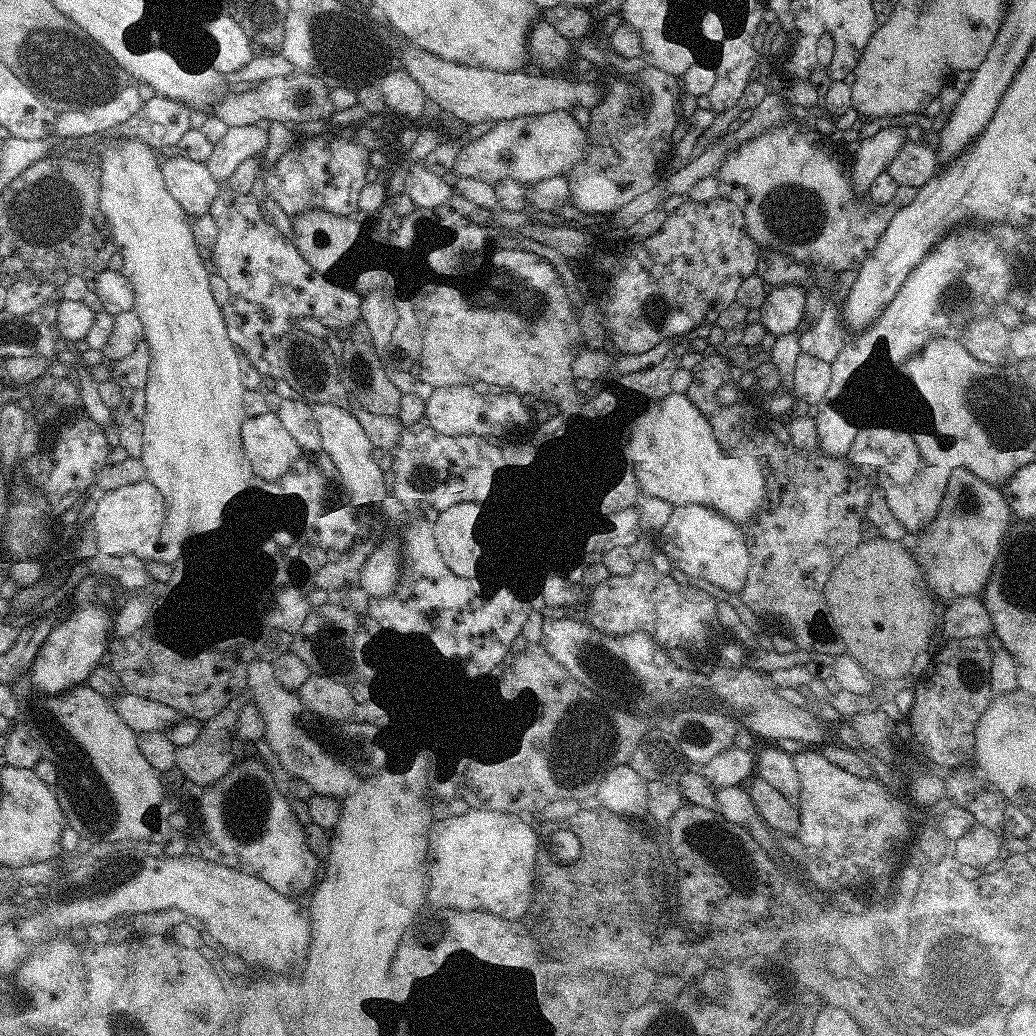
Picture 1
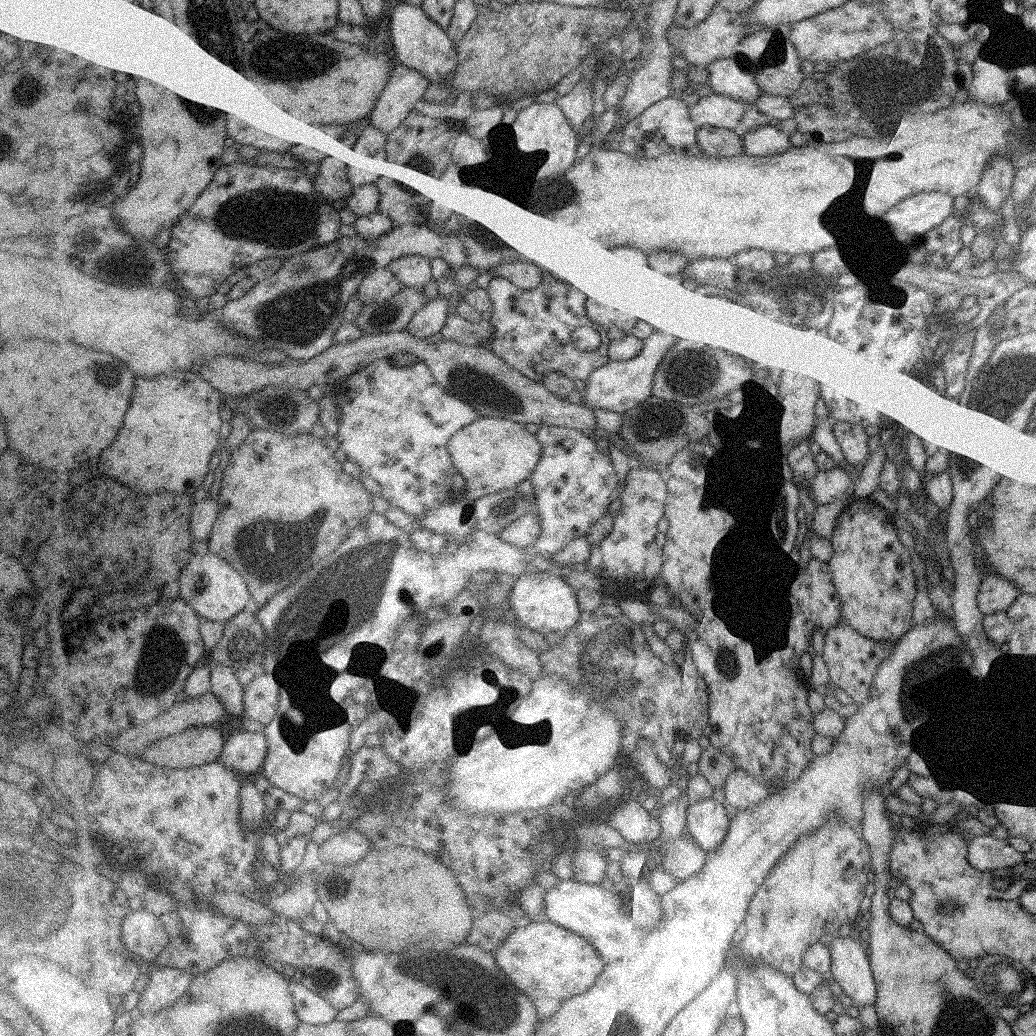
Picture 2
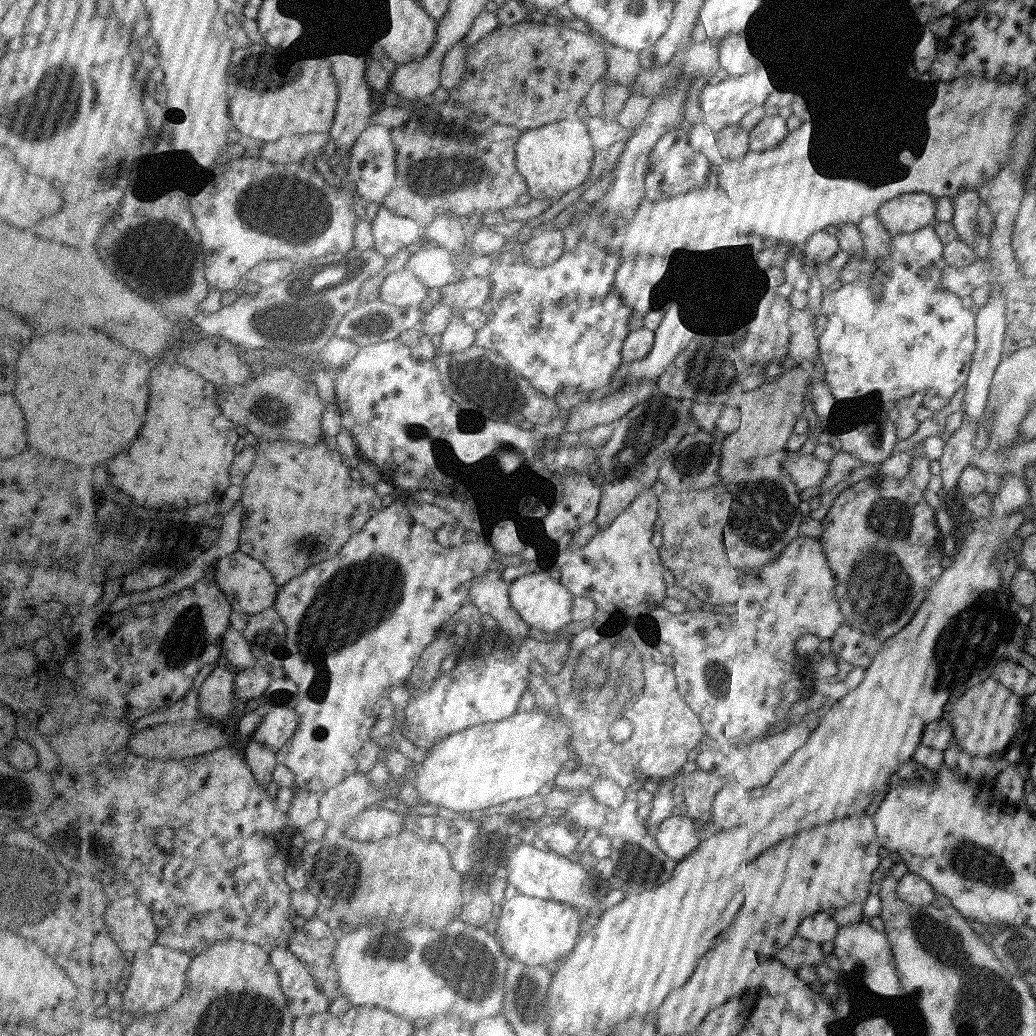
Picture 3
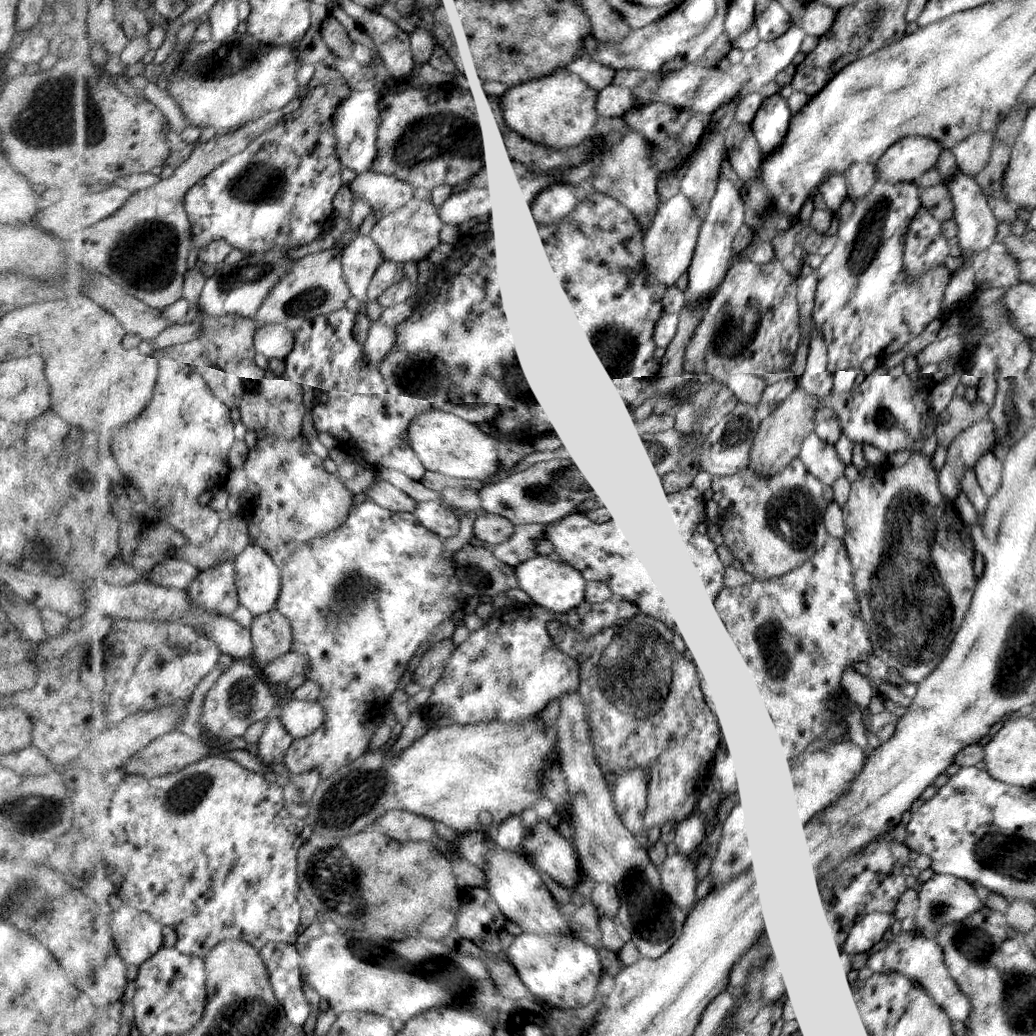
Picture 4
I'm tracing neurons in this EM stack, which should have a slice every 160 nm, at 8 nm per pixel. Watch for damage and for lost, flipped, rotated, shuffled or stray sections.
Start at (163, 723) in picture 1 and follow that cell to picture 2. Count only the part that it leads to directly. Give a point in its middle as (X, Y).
(406, 88)

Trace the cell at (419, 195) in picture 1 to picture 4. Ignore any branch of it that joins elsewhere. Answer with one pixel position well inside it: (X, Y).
(825, 461)

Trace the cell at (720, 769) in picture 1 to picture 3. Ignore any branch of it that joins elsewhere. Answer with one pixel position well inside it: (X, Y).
(239, 653)

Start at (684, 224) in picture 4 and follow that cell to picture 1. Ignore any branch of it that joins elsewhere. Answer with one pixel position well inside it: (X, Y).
(271, 446)

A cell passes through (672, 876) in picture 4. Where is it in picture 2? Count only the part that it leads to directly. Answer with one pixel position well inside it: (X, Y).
(708, 824)

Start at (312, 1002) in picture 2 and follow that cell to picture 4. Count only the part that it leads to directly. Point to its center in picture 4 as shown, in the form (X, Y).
(283, 963)

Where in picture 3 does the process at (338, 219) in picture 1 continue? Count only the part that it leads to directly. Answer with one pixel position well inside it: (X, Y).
(759, 423)

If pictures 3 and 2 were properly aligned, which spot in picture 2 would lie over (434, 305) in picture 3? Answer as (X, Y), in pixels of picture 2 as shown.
(429, 305)

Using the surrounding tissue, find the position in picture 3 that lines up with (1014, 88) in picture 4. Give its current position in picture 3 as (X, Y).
(1019, 138)

